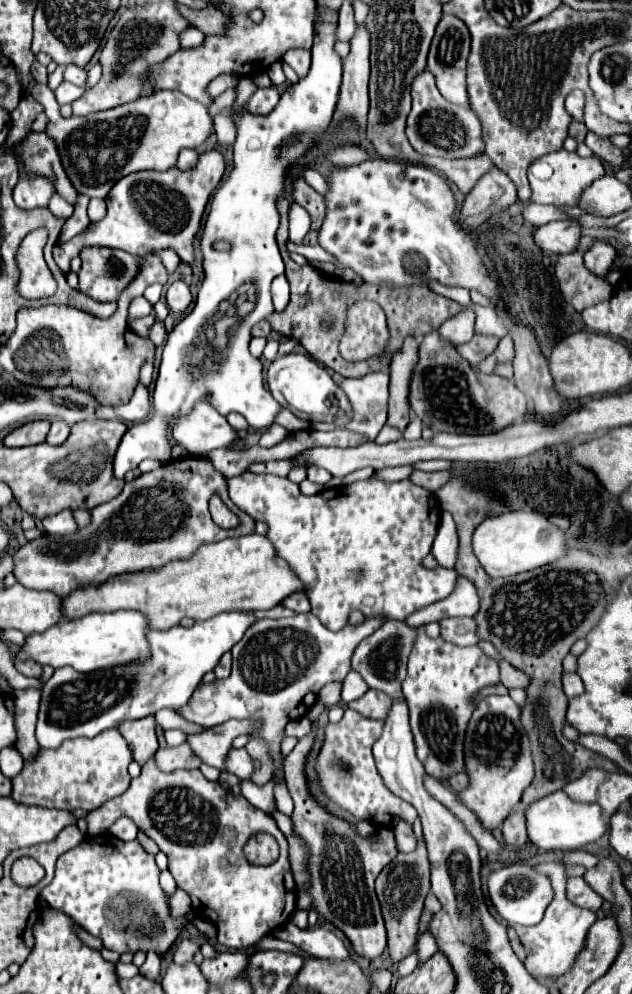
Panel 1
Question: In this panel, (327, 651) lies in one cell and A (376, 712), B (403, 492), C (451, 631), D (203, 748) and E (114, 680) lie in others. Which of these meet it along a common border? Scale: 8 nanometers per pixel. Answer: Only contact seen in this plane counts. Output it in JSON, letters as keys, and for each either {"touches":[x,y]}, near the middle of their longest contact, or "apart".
{"A":"apart","B":{"touches":[323,624]},"C":"apart","D":{"touches":[225,721]},"E":{"touches":[243,635]}}

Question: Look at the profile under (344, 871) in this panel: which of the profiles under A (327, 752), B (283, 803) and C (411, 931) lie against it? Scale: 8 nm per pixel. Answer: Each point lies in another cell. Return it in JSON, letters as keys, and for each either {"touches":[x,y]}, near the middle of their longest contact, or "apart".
{"A":{"touches":[385,826]},"B":{"touches":[289,796]},"C":{"touches":[379,901]}}

